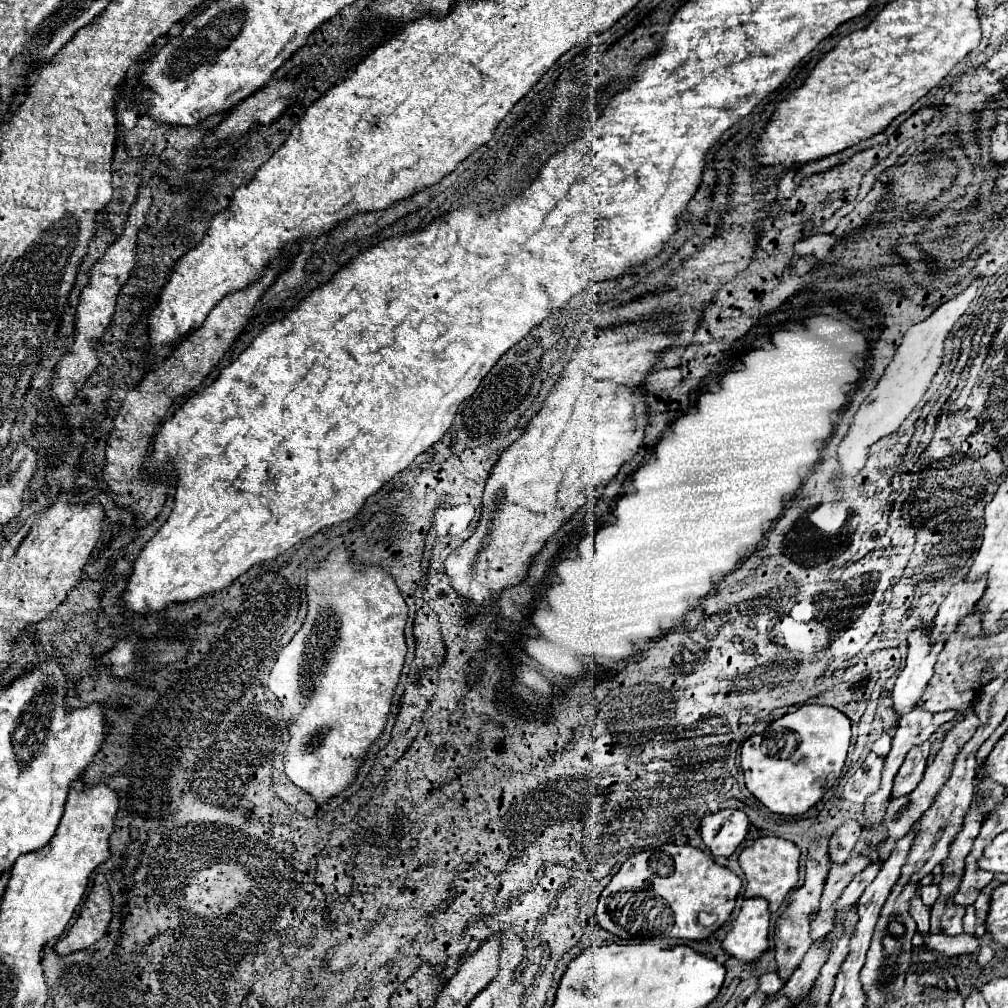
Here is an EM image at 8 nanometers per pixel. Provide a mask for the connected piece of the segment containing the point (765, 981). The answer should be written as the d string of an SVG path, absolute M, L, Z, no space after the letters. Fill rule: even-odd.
M772 971L772 973L766 973L766 975L760 977L760 991L764 991L766 995L776 993L776 991L780 991L784 987L784 983L786 981L778 975L778 971Z

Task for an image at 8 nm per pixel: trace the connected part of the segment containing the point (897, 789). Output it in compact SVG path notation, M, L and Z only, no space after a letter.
M924 741L922 745L916 745L916 749L908 751L908 757L904 759L896 779L894 779L894 789L892 789L892 799L904 797L916 789L916 785L922 781L926 761L930 755L930 741Z

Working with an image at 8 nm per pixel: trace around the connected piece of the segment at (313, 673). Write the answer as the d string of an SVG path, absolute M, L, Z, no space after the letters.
M344 547L332 549L322 561L318 561L310 567L310 571L308 571L308 615L306 615L306 621L300 627L300 631L292 637L292 641L282 649L278 661L274 663L272 673L270 673L268 687L276 695L276 699L280 701L280 713L282 713L282 717L290 729L290 741L288 741L288 749L284 753L284 773L296 787L300 787L304 793L308 793L318 805L328 803L328 799L332 799L332 797L338 797L356 781L356 775L364 763L366 751L372 747L372 743L382 735L382 731L386 727L388 713L392 707L392 697L394 697L398 679L402 675L402 667L404 667L406 651L408 651L406 639L404 639L406 619L408 619L408 605L406 605L404 597L400 595L400 589L398 589L394 577L390 573L386 573L382 567L370 567L370 565L354 563L350 553Z

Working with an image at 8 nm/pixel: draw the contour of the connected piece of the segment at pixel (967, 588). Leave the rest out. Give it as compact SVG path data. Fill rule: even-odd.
M980 575L974 581L966 581L960 579L958 583L954 583L954 587L950 589L948 597L944 599L944 603L938 609L938 615L934 619L934 633L932 639L940 639L944 635L950 635L956 625L960 623L960 617L966 617L972 607L976 605L976 601L984 595L986 589L986 577Z

